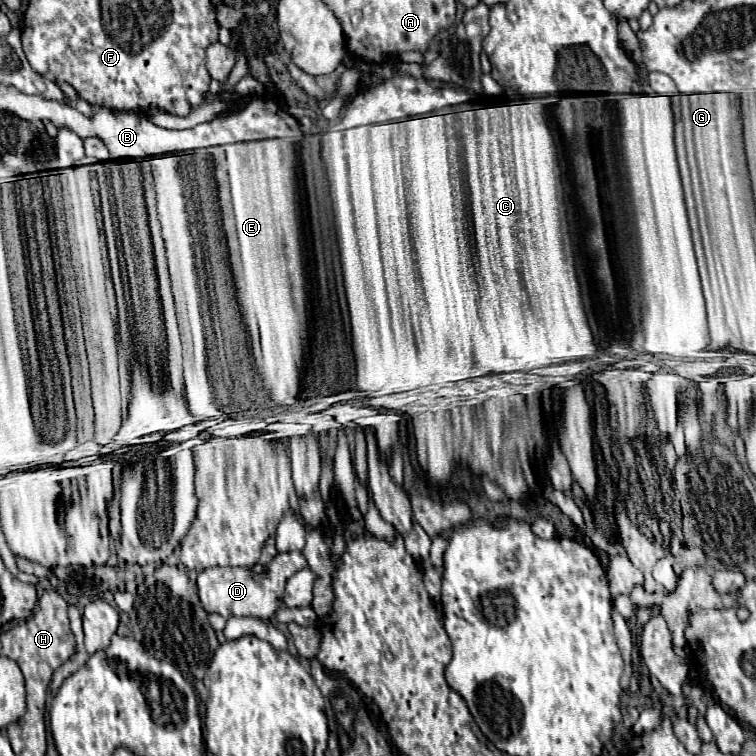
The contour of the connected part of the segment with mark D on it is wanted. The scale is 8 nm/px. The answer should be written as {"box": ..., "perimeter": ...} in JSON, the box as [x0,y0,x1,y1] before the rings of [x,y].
{"box":[197,551,307,621],"perimeter":[[[301,551],[295,553],[277,553],[275,559],[269,563],[267,575],[257,575],[247,567],[211,567],[197,575],[197,595],[199,603],[207,613],[219,613],[221,617],[229,619],[233,615],[247,615],[257,617],[263,621],[273,619],[275,611],[281,605],[285,581],[299,569],[307,567],[305,557]]]}

